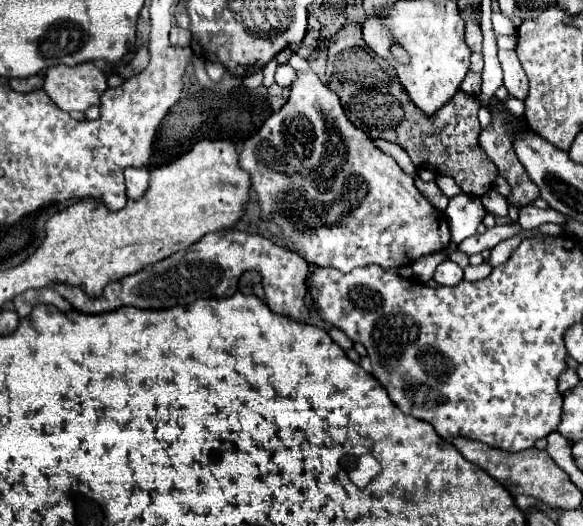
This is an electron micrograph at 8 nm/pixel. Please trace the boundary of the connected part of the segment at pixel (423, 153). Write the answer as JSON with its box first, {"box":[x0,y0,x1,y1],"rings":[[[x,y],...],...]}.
{"box":[326,22,498,196],"rings":[[[360,22],[344,24],[328,42],[326,80],[328,88],[338,94],[350,122],[368,136],[384,138],[402,146],[418,168],[430,168],[436,174],[454,178],[456,184],[470,196],[484,196],[492,188],[498,170],[478,144],[478,98],[458,90],[452,100],[448,100],[436,114],[432,114],[432,118],[428,118],[418,106],[408,102],[408,94],[404,94],[404,88],[400,82],[396,82],[392,66],[368,50]]]}

